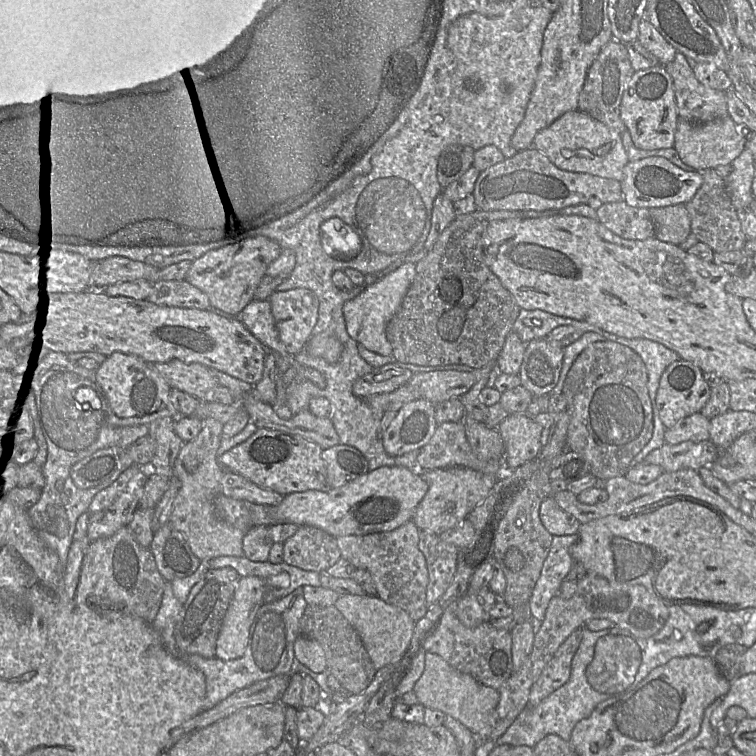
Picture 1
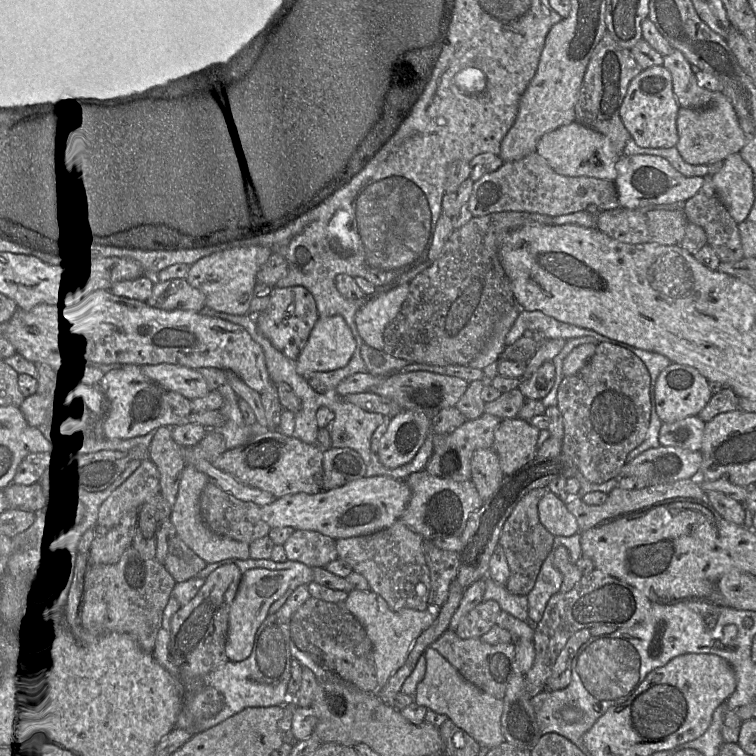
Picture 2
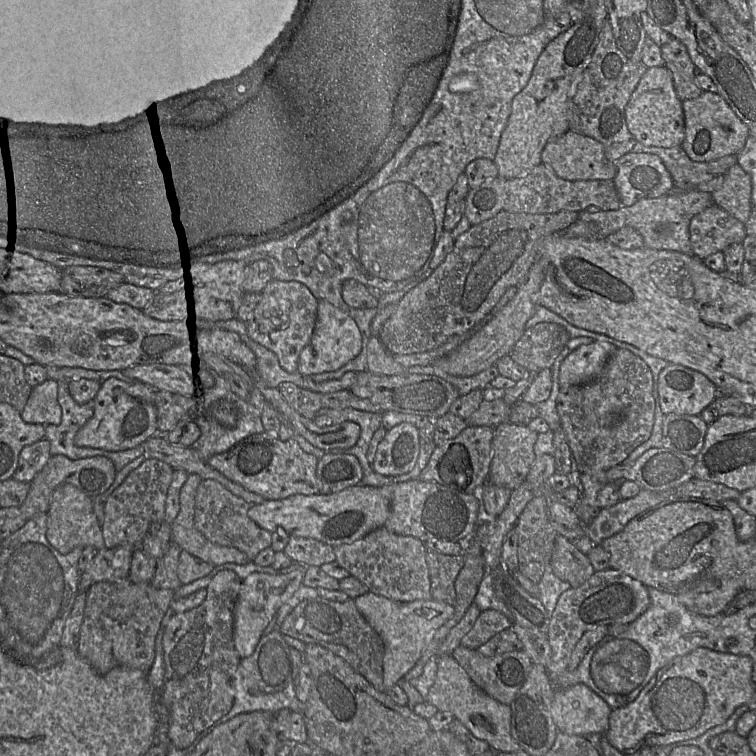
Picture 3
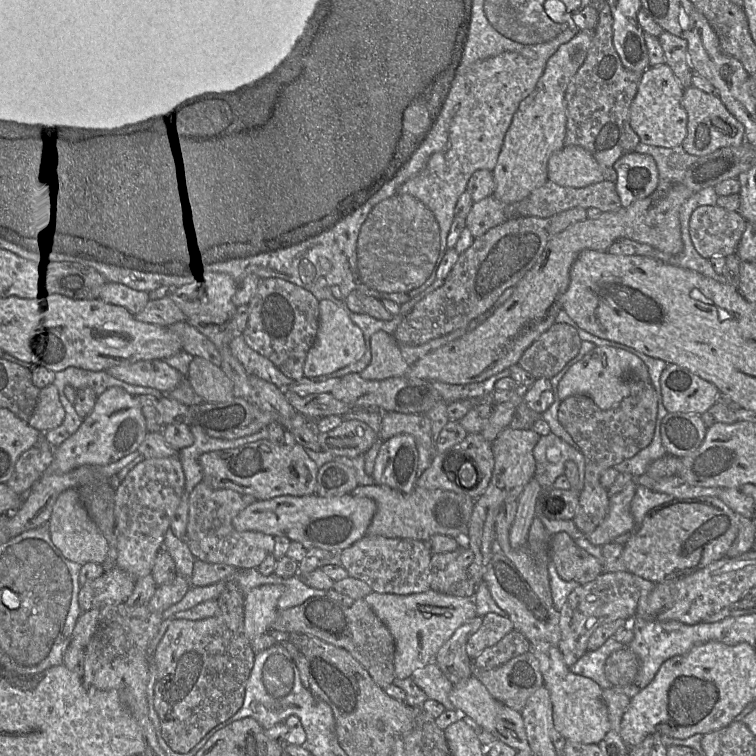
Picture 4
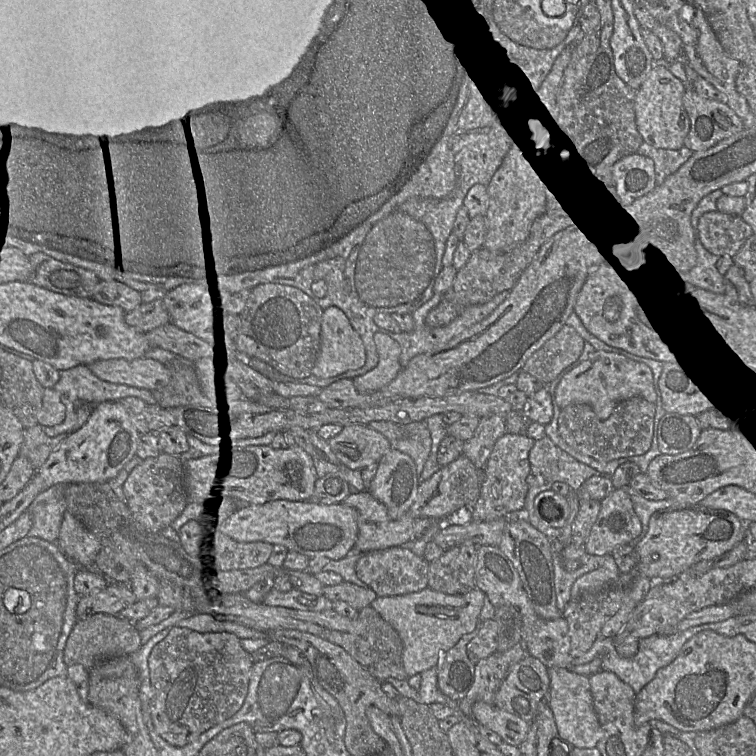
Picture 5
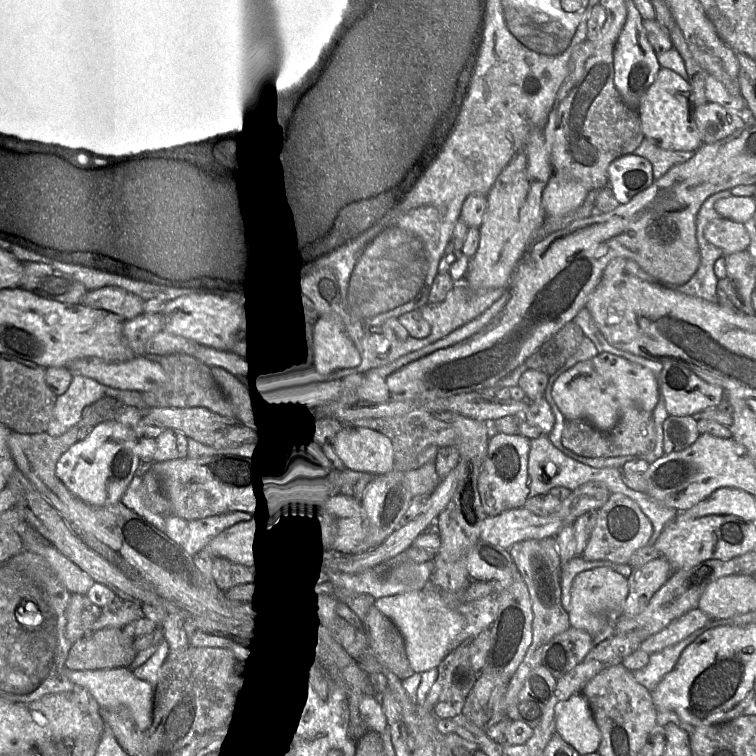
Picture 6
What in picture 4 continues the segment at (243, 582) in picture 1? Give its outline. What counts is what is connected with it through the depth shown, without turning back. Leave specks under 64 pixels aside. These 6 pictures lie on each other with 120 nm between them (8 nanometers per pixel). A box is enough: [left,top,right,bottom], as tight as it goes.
[244,584,284,642]

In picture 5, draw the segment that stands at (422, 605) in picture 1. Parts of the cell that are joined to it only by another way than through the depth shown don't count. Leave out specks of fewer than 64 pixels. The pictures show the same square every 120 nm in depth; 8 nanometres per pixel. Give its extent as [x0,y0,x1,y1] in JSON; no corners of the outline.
[355,546,429,597]

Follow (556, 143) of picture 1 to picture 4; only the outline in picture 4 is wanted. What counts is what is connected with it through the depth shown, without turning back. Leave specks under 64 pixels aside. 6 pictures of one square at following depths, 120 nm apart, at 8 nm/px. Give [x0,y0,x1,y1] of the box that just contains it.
[547,146,605,188]

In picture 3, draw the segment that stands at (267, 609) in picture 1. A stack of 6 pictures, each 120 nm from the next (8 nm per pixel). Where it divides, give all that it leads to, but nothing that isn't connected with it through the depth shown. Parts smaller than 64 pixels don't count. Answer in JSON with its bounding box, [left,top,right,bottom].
[192,584,319,744]

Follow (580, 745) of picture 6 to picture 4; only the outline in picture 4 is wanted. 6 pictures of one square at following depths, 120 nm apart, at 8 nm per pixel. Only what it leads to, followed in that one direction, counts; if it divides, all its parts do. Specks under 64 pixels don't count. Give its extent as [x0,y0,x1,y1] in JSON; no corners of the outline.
[530,641,610,744]

